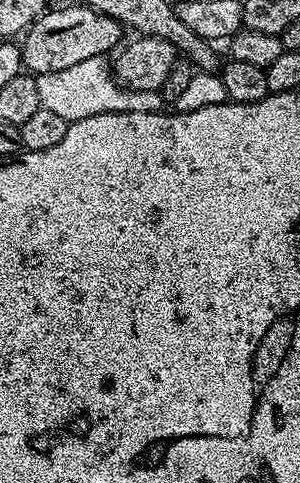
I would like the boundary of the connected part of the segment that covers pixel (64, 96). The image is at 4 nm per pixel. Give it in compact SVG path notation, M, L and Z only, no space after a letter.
M91 57L91 61L79 61L79 65L71 65L71 69L59 69L59 73L36 76L41 105L63 117L69 124L99 113L147 113L162 110L160 91L136 91L122 87L113 78L110 64L105 62L102 57Z

